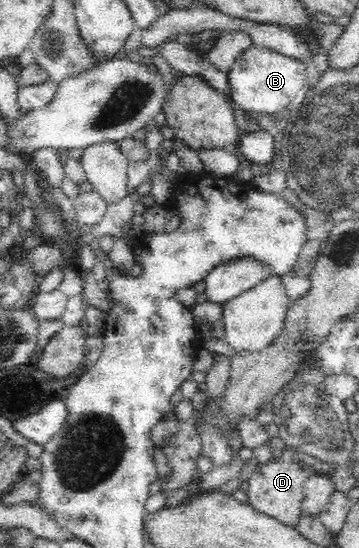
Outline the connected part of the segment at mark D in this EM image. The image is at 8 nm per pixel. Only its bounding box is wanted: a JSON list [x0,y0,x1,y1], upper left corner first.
[248,457,308,528]

